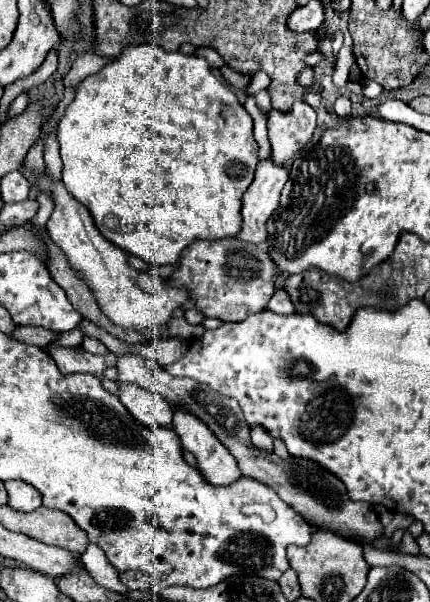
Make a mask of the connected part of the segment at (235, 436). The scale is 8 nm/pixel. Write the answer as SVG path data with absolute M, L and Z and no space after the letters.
M127 354L117 360L117 382L121 384L135 384L141 386L149 392L161 394L173 408L183 408L197 416L201 422L205 422L211 432L217 436L217 440L235 456L243 476L249 476L253 480L259 480L261 484L271 486L281 500L291 504L309 524L321 524L323 528L337 532L341 536L355 536L355 538L365 538L365 540L375 540L383 534L383 526L379 524L379 518L371 504L365 502L353 502L347 496L345 486L341 484L339 478L335 478L331 472L319 468L319 464L311 460L301 460L293 458L291 460L281 460L277 454L265 454L257 450L251 444L249 438L249 426L245 424L243 412L233 398L225 398L217 392L213 392L205 384L197 384L195 380L189 378L173 378L167 374L161 366L135 356Z

